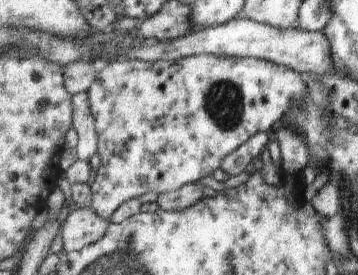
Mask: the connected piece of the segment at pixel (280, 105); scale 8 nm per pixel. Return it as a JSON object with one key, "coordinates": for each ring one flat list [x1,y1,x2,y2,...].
{"coordinates":[[198,55,189,56,178,61,164,60,156,63,140,61,140,59,118,59,114,63,109,63,100,71,100,79,96,85,90,89,90,103,96,115,98,123,98,134,100,135,99,154,102,158,101,166,97,172,97,178,91,186,93,190,93,208,100,217,113,221,114,216,119,212,120,207,132,199,142,197,146,193,156,191,161,195,183,189,187,184,194,184,204,177,210,177,214,171,222,168,223,162,228,155,243,147,250,139,253,139,260,132,272,132,272,127,288,117,294,109,303,109,308,105,308,101,314,101,318,105,320,96,316,94,307,83,307,76,298,73,290,67,279,65,274,61,259,59,258,57,229,57,218,55]]}

